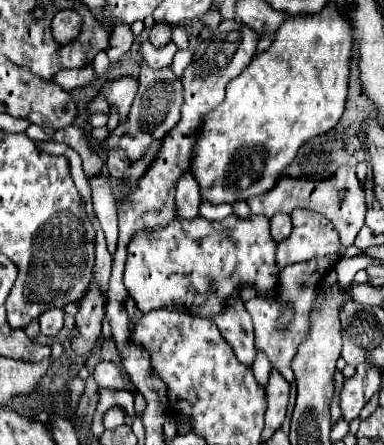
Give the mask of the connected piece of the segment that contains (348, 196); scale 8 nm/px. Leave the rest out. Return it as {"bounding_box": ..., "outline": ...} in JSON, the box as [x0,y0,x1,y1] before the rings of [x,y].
{"bounding_box":[246,168,366,246],"outline":[[[340,168],[332,178],[328,180],[320,180],[320,182],[310,182],[310,180],[300,180],[300,178],[290,178],[290,176],[282,176],[278,180],[278,184],[260,196],[248,198],[246,200],[250,210],[254,214],[264,214],[264,216],[272,216],[276,212],[286,212],[290,214],[292,208],[306,208],[306,210],[314,210],[318,214],[324,214],[324,218],[328,218],[330,222],[334,222],[342,246],[352,246],[354,238],[358,234],[358,230],[364,226],[364,214],[366,214],[366,202],[364,202],[364,190],[360,186],[360,182],[356,180],[354,168]]]}

